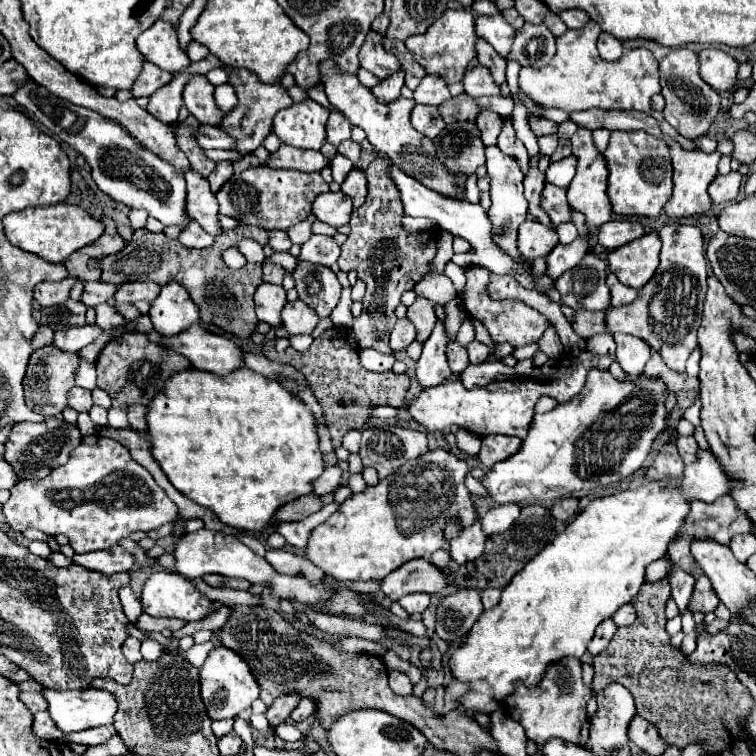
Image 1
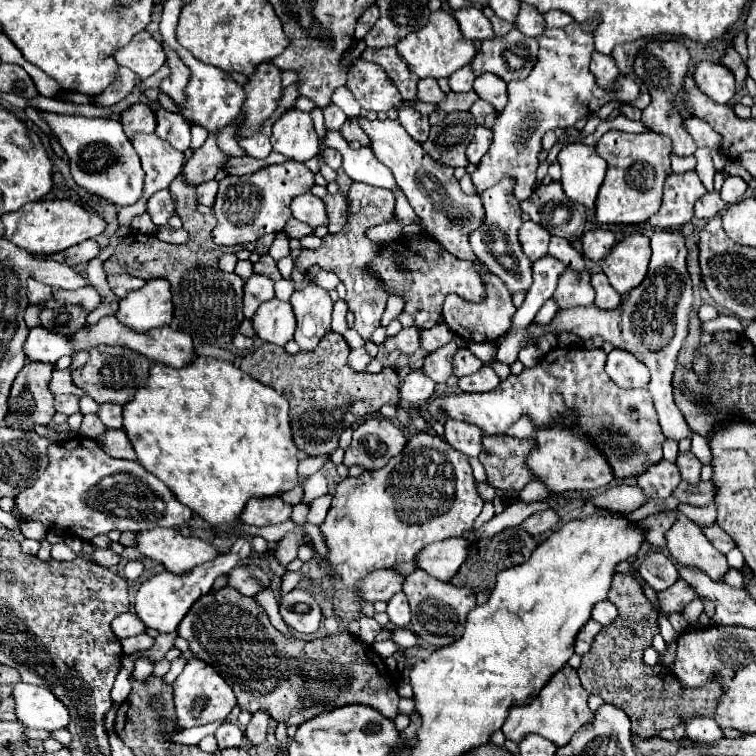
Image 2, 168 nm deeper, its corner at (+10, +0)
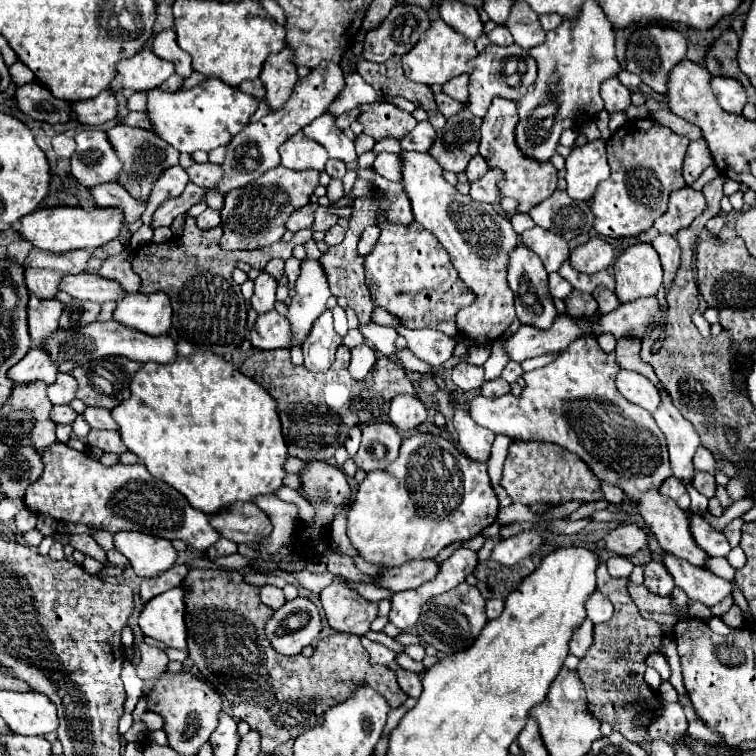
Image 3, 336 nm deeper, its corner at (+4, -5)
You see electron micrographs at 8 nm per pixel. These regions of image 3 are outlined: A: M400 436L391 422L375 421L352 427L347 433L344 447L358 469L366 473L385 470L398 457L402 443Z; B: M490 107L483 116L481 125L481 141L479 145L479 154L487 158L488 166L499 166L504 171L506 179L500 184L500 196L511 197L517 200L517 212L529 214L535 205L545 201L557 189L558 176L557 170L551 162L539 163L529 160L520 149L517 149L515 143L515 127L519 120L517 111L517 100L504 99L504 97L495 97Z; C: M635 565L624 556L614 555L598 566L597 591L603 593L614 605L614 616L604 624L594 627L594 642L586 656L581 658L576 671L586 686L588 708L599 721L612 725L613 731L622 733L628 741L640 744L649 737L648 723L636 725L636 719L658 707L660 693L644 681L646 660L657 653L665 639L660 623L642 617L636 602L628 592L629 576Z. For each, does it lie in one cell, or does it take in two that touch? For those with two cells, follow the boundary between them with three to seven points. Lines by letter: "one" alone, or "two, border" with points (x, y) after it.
A: two, border (360, 427), (359, 447), (353, 457)
B: one
C: two, border (605, 564), (607, 572), (611, 576), (628, 577)

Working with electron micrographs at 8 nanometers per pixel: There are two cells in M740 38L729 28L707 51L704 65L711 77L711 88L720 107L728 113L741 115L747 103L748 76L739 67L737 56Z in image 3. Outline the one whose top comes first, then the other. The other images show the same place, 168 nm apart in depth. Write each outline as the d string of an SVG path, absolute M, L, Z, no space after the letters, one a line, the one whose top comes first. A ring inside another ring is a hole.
M729 28L712 44L707 51L704 65L711 75L730 77L740 81L744 88L751 85L748 76L739 67L737 56L740 38Z
M714 75L711 77L711 88L720 107L728 113L741 115L747 103L747 94L740 81L730 77Z

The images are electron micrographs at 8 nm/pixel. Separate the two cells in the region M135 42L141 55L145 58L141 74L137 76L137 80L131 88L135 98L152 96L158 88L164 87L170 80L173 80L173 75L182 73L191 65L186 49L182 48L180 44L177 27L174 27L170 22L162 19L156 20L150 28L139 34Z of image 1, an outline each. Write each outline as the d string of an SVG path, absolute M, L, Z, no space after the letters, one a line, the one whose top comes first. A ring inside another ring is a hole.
M162 19L156 20L150 28L139 34L135 42L145 61L156 64L156 67L162 68L165 72L175 75L182 73L183 70L186 70L191 65L191 60L188 53L186 53L186 49L182 48L180 44L177 27L174 27L170 22Z
M147 63L141 67L141 74L137 76L136 82L131 88L135 98L149 97L157 92L158 88L164 87L170 80L173 80L173 74L165 72L162 68L156 67L154 63Z

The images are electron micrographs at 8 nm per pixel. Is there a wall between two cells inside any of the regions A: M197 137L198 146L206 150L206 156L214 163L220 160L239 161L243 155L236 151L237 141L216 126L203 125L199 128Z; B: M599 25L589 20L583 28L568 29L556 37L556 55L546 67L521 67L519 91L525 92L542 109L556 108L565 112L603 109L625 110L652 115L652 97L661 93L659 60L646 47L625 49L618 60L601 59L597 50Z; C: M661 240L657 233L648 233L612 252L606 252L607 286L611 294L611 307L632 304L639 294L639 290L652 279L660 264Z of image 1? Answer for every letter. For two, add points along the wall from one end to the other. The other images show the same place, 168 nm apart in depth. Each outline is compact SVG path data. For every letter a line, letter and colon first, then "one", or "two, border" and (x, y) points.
A: two, border (206, 150), (210, 147), (234, 150)
B: one
C: two, border (608, 271), (610, 270), (626, 285), (638, 290)

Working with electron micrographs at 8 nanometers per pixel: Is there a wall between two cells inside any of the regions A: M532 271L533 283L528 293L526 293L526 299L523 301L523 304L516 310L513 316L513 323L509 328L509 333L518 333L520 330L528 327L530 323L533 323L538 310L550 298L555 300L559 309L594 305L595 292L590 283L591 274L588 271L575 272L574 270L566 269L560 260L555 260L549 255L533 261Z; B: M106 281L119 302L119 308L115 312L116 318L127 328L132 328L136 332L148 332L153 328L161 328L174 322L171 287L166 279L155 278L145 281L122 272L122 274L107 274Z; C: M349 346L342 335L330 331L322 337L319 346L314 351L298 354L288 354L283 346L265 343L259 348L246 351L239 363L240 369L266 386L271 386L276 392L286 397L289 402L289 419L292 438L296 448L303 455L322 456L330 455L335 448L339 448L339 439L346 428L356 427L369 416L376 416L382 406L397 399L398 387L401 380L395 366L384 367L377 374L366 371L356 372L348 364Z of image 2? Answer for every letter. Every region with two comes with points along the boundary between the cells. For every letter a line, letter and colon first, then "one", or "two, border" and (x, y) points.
A: two, border (566, 269), (558, 278), (553, 297)
B: two, border (146, 283), (137, 289), (129, 291), (118, 300)
C: one

